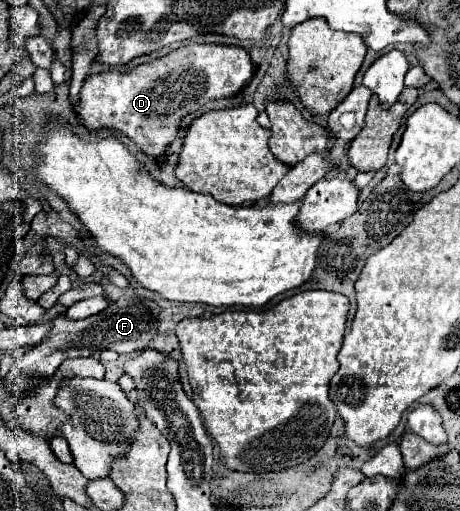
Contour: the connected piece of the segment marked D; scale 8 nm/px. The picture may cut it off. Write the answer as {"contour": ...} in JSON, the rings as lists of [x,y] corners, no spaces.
{"contour":[[[187,44],[149,64],[139,64],[131,72],[101,72],[85,80],[77,114],[89,132],[111,128],[125,134],[143,154],[163,162],[169,144],[177,138],[181,120],[205,102],[229,98],[241,92],[255,68],[245,48],[223,44]]]}

